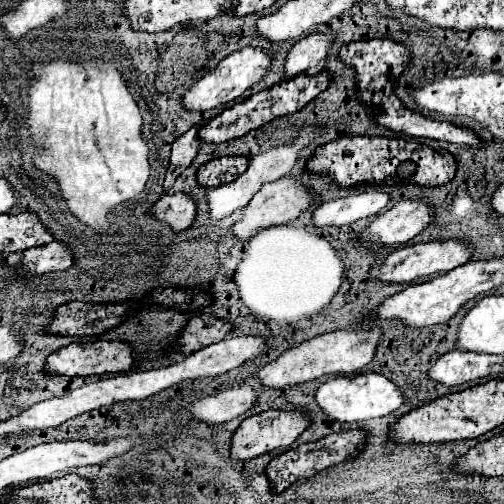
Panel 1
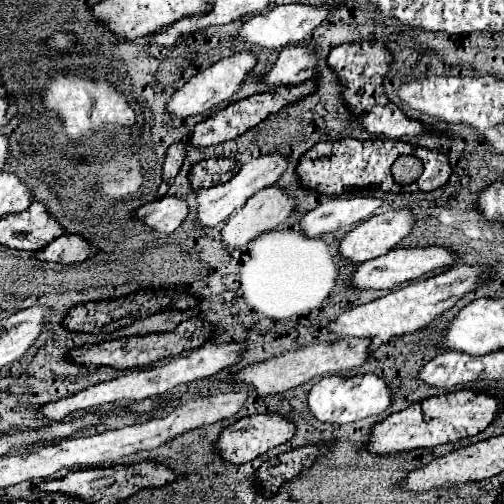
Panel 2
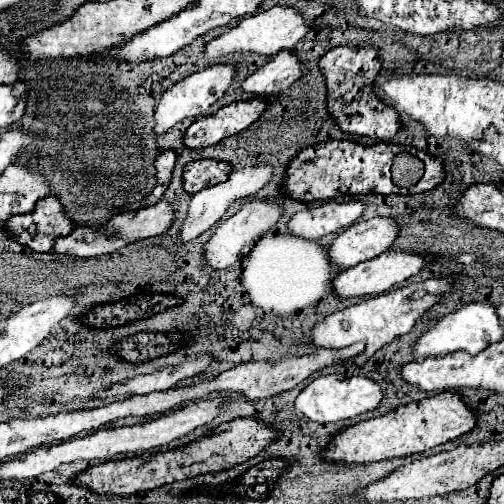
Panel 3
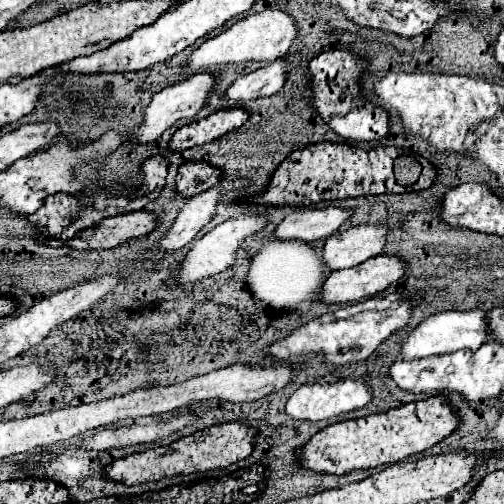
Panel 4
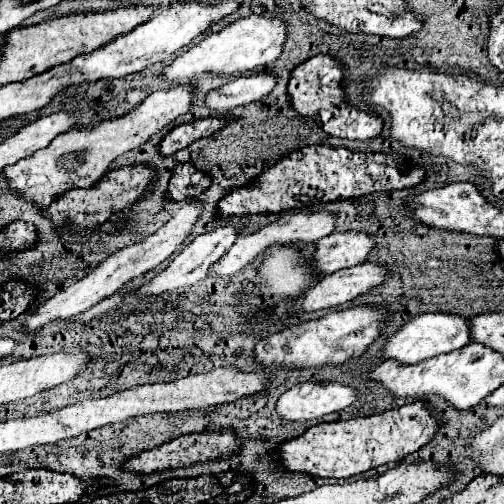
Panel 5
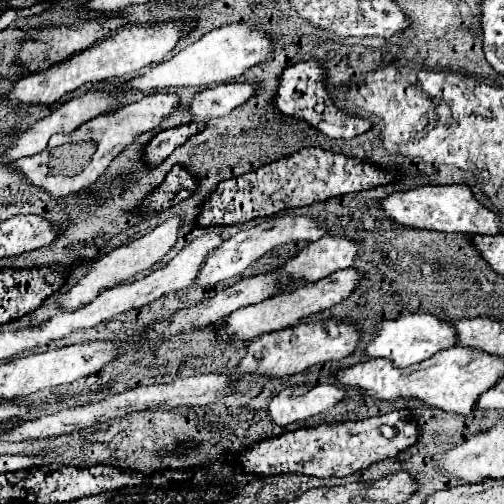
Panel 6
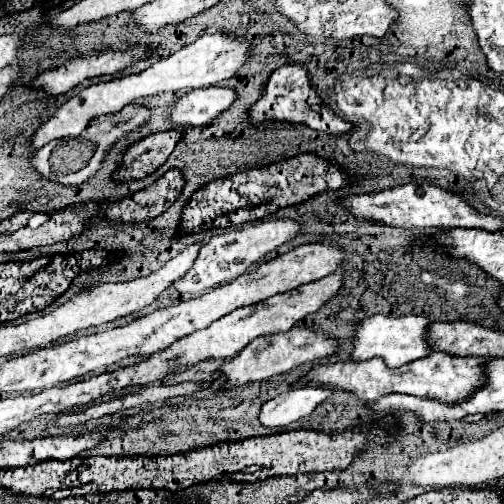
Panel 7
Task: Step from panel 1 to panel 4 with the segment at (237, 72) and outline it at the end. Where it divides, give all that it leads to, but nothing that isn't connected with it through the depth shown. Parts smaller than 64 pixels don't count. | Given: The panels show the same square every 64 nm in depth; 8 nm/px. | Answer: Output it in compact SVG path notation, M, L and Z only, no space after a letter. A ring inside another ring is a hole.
M202 72L202 74L194 74L194 76L190 76L190 78L182 80L182 82L176 82L172 86L164 88L164 90L160 90L152 98L150 106L146 108L146 120L140 126L140 130L138 130L136 142L142 142L142 144L152 142L152 140L160 138L164 134L164 130L168 130L176 120L194 118L198 114L198 110L206 104L208 94L216 90L216 86L218 86L218 78L214 74L210 74L210 72Z

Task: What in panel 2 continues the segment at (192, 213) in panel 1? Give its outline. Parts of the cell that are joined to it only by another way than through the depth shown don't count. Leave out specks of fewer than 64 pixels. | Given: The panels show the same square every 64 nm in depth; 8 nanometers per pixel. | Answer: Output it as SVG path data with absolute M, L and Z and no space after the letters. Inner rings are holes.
M162 196L152 204L142 206L136 212L136 218L140 218L146 226L168 234L176 230L186 220L186 216L188 216L188 204L186 200L176 196Z

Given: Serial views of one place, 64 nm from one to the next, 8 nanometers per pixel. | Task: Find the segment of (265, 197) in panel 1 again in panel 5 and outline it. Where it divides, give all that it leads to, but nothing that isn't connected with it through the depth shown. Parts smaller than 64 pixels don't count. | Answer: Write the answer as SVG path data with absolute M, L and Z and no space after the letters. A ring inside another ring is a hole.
M220 226L212 232L206 232L202 236L196 236L192 244L188 244L170 264L170 268L166 268L162 274L158 274L150 284L142 286L136 294L138 296L146 296L146 294L162 294L162 292L168 292L168 290L174 290L174 288L182 288L182 286L190 286L190 284L196 284L200 280L204 280L210 272L210 266L216 264L216 260L220 260L220 256L224 256L224 250L228 250L236 236L240 234L240 230L236 230L234 226Z

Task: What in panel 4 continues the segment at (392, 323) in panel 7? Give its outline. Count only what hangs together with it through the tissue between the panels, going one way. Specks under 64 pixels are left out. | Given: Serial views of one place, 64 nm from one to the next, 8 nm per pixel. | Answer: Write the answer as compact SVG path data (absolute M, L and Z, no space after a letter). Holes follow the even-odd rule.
M472 310L472 312L440 312L424 320L410 336L408 340L402 342L402 358L404 360L418 360L418 358L428 358L428 356L438 356L438 354L450 354L462 348L476 350L480 344L490 342L488 330L486 330L486 318L488 314L484 310Z

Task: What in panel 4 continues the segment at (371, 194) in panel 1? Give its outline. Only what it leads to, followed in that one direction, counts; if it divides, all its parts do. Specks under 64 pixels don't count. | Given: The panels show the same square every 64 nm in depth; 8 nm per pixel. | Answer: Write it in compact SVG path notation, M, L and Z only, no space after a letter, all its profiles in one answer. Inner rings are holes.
M324 206L324 208L306 208L300 212L292 212L282 220L276 228L276 238L280 240L304 240L316 242L324 240L338 232L338 228L354 214L350 208L340 206Z

